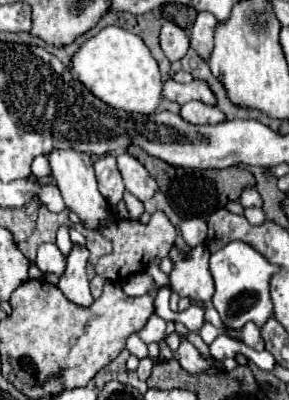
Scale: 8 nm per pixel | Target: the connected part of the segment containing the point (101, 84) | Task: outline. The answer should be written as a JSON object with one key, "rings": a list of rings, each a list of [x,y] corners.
{"rings":[[[108,26],[102,28],[96,36],[88,38],[70,58],[70,70],[96,98],[110,104],[112,108],[150,114],[160,102],[162,80],[158,64],[142,38],[124,28]]]}

